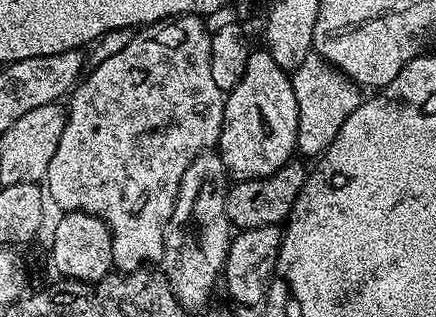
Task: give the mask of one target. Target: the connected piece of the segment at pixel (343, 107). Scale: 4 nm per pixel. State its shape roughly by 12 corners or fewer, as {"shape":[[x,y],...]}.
{"shape":[[321,56],[292,74],[297,151],[323,155],[361,104]]}

